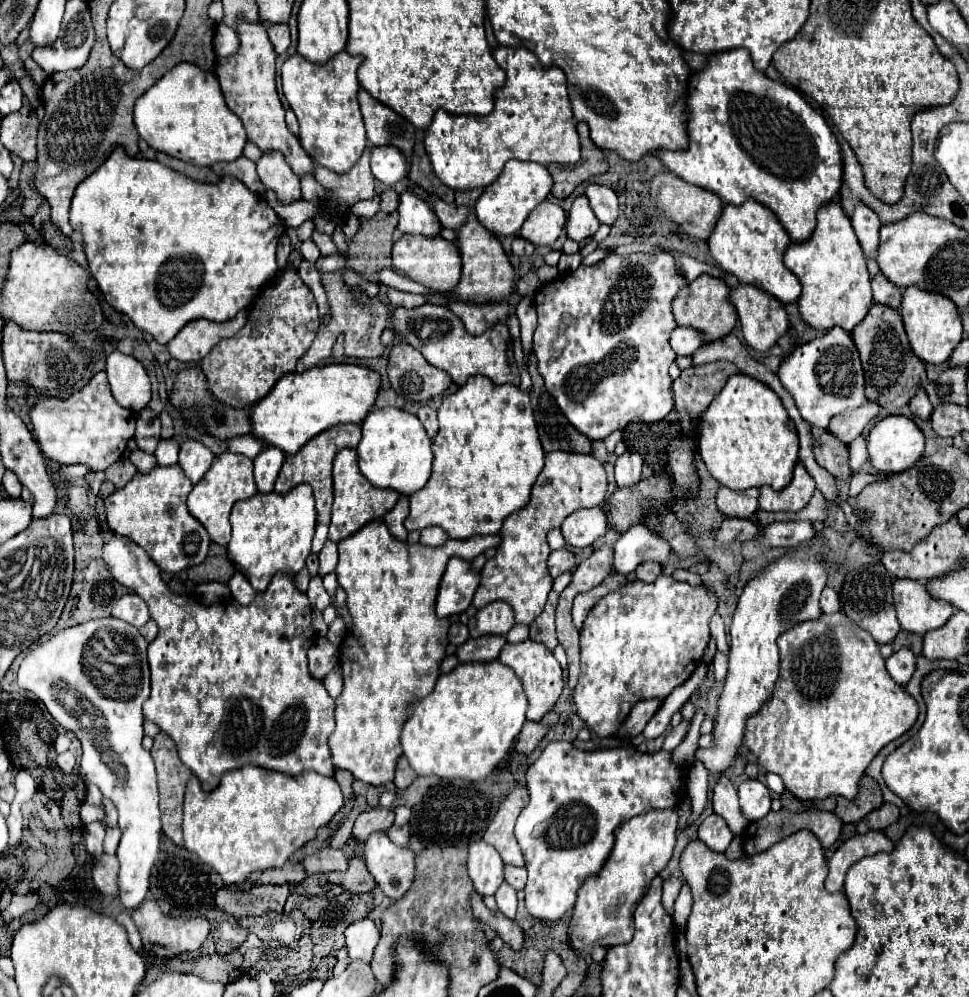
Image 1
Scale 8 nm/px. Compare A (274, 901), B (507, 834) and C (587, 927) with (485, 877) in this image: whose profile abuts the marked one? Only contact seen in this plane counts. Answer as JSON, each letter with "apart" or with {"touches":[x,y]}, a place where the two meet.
{"A":"apart","B":{"touches":[495,850]},"C":"apart"}

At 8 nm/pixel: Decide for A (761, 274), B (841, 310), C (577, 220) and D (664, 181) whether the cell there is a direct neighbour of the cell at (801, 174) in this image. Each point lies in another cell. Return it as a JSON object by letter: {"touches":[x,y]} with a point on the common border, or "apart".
{"A":{"touches":[769,210]},"B":{"touches":[815,223]},"C":"apart","D":{"touches":[698,185]}}

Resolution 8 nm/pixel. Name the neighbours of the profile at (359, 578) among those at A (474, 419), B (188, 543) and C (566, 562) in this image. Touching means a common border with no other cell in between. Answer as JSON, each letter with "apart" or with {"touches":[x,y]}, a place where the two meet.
{"A":{"touches":[473,536]},"B":"apart","C":"apart"}

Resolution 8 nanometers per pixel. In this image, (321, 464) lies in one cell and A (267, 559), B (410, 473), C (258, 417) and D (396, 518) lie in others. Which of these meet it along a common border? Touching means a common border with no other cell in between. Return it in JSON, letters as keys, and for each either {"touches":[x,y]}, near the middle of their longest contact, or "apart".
{"A":{"touches":[290,490]},"B":{"touches":[361,436]},"C":{"touches":[321,432]},"D":"apart"}

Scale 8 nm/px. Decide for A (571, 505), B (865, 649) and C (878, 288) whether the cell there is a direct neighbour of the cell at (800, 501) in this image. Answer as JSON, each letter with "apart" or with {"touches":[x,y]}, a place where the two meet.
{"A":"apart","B":"apart","C":"apart"}

